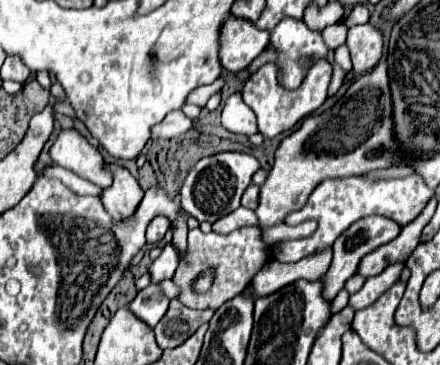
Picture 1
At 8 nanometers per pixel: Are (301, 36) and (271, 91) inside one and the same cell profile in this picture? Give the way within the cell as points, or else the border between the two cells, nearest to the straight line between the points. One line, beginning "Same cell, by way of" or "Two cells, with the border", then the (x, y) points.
Two cells, with the border (274, 62), (278, 68), (278, 78), (281, 86), (287, 90), (296, 90), (306, 78), (311, 64), (314, 64), (315, 60), (327, 59)

